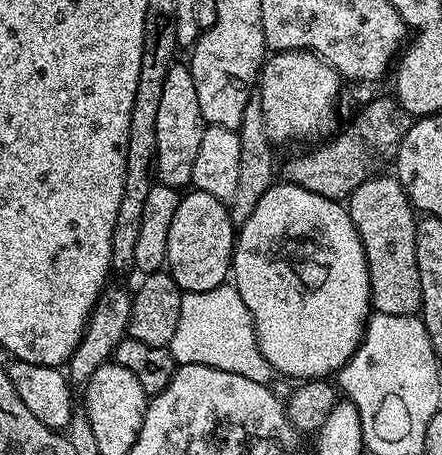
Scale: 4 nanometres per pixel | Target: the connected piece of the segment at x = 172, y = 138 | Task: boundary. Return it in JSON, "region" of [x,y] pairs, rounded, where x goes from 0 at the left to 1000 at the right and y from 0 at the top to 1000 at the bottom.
{"region":[[[394,136],[369,178],[369,207],[360,215],[360,253],[351,266],[351,321],[355,367],[351,387],[362,402],[403,418],[419,418],[437,402],[432,374],[450,341],[450,312],[459,312],[466,270],[455,262],[450,213],[441,207],[441,171],[425,138]]]}

